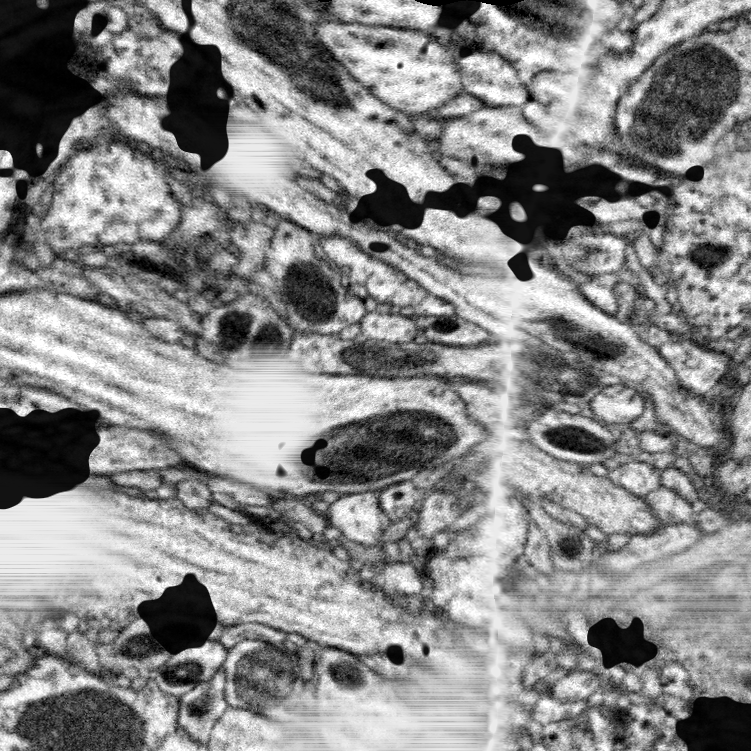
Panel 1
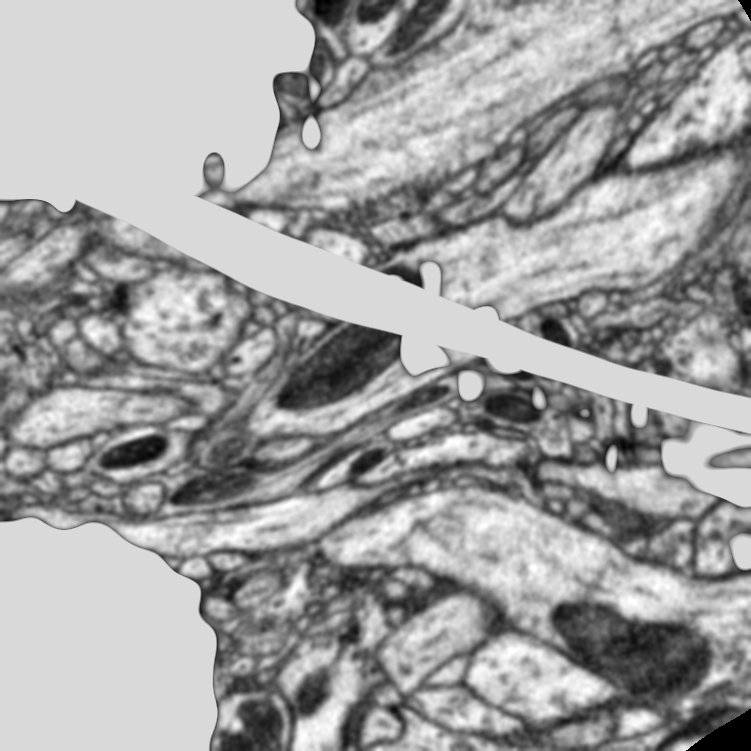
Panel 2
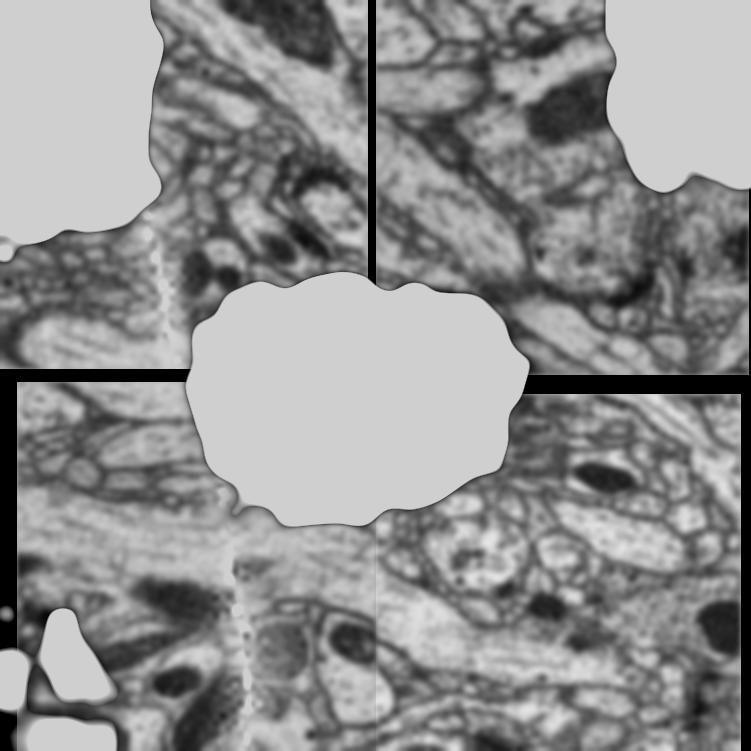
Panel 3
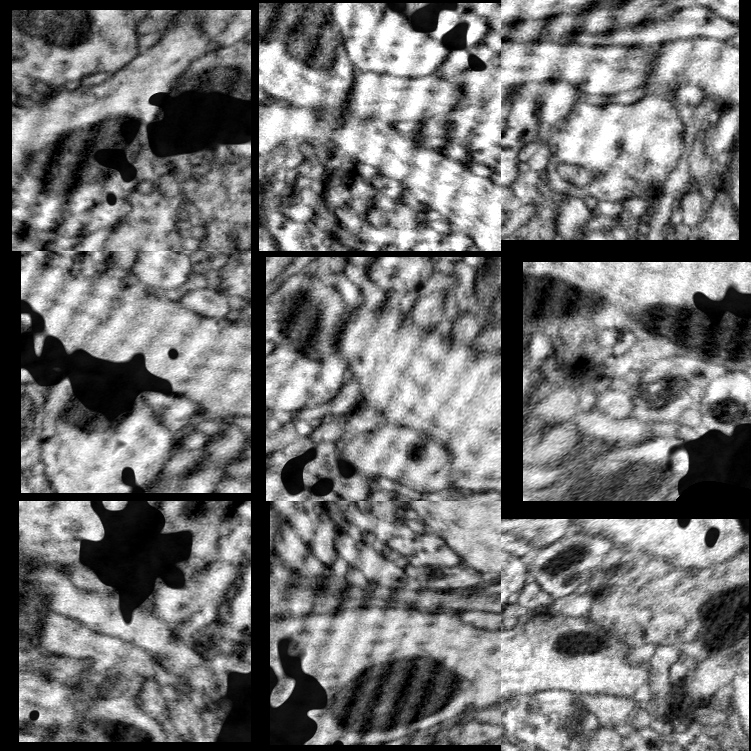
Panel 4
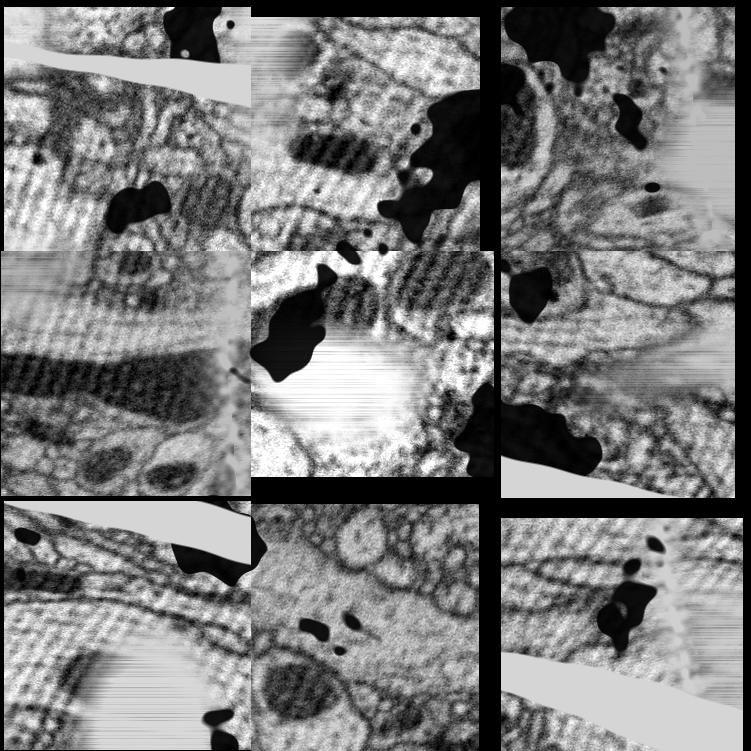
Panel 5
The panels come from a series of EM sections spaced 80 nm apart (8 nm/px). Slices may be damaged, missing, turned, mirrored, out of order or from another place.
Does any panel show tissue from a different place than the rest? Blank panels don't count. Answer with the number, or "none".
none

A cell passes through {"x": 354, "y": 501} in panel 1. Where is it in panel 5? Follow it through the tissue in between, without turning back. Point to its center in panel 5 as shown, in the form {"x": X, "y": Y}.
{"x": 362, "y": 537}

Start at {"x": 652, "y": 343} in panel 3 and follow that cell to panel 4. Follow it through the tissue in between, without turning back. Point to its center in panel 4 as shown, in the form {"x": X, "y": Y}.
{"x": 176, "y": 601}

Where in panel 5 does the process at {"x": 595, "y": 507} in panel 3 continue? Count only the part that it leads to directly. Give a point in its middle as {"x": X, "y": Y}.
{"x": 439, "y": 66}

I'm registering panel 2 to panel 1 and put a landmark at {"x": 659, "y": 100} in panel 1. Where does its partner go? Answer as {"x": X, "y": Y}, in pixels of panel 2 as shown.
{"x": 267, "y": 743}

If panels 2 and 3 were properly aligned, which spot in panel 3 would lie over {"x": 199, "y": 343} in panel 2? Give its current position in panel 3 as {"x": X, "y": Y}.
{"x": 480, "y": 535}

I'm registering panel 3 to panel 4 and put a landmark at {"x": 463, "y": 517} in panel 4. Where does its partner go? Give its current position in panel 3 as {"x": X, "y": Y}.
{"x": 468, "y": 233}

